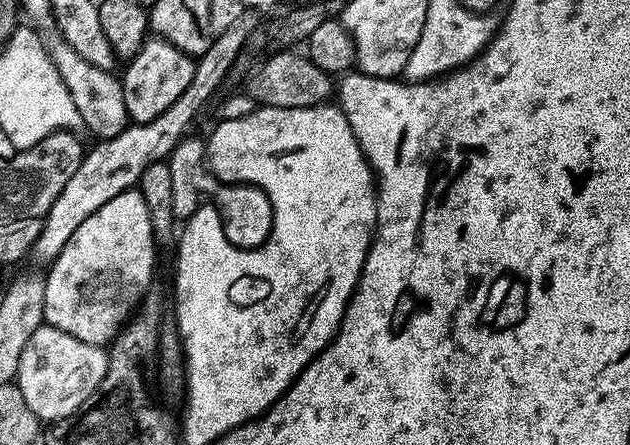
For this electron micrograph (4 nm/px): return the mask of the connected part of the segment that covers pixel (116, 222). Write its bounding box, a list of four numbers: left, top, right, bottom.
[45,190,155,345]

